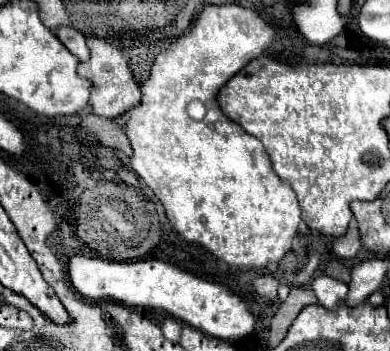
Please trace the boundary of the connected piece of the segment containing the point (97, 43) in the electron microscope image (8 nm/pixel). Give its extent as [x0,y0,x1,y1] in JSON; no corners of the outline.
[77,35,141,119]

